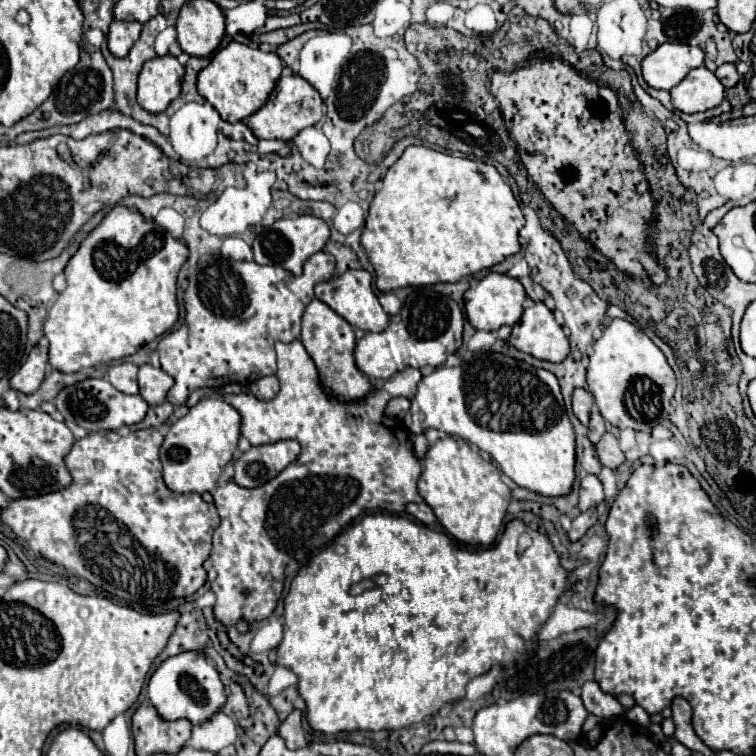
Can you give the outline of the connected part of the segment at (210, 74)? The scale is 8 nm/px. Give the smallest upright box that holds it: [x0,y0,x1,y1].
[197,42,283,122]

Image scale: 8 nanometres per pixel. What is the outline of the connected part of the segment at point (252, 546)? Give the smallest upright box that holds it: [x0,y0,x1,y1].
[203,340,423,626]

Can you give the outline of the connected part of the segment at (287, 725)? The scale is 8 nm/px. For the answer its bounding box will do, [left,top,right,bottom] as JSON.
[277,710,307,750]

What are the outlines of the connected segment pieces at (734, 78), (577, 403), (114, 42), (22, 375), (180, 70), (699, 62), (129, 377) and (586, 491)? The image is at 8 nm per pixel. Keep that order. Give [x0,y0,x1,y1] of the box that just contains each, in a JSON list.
[[715,64,739,88],[573,388,593,424],[107,20,141,56],[11,346,49,394],[137,54,185,112],[641,44,703,90],[105,362,139,394],[579,474,605,510]]

